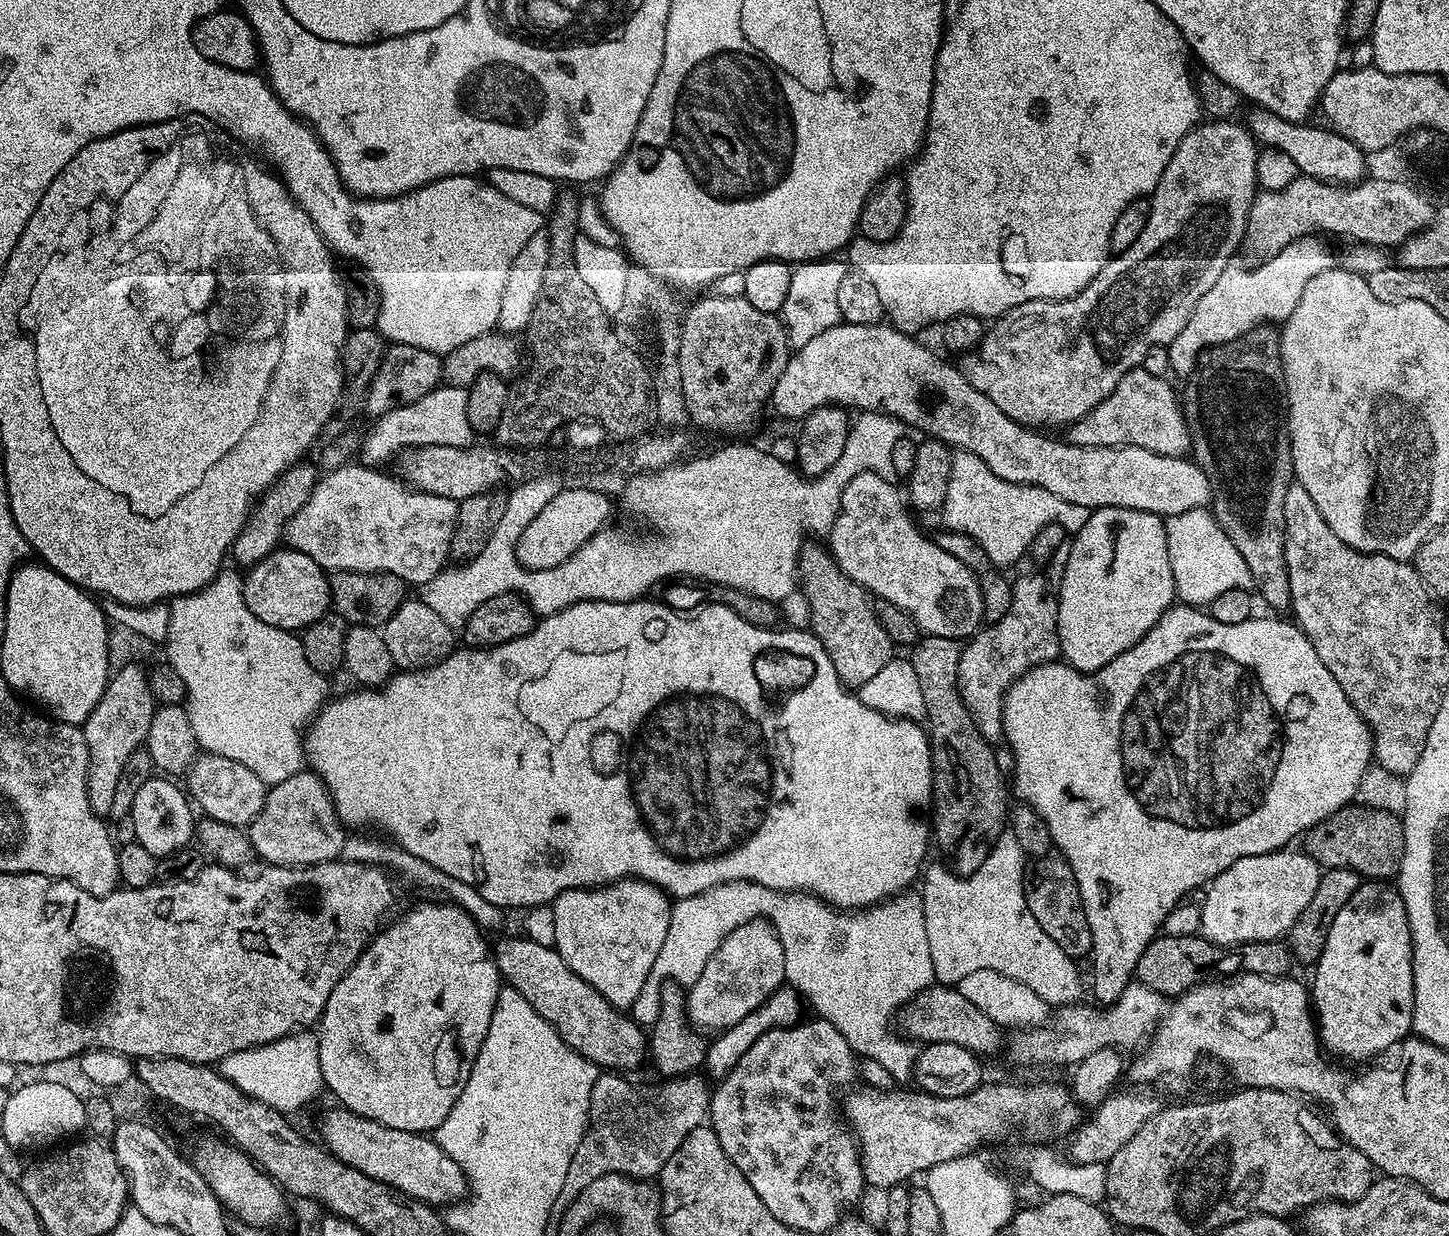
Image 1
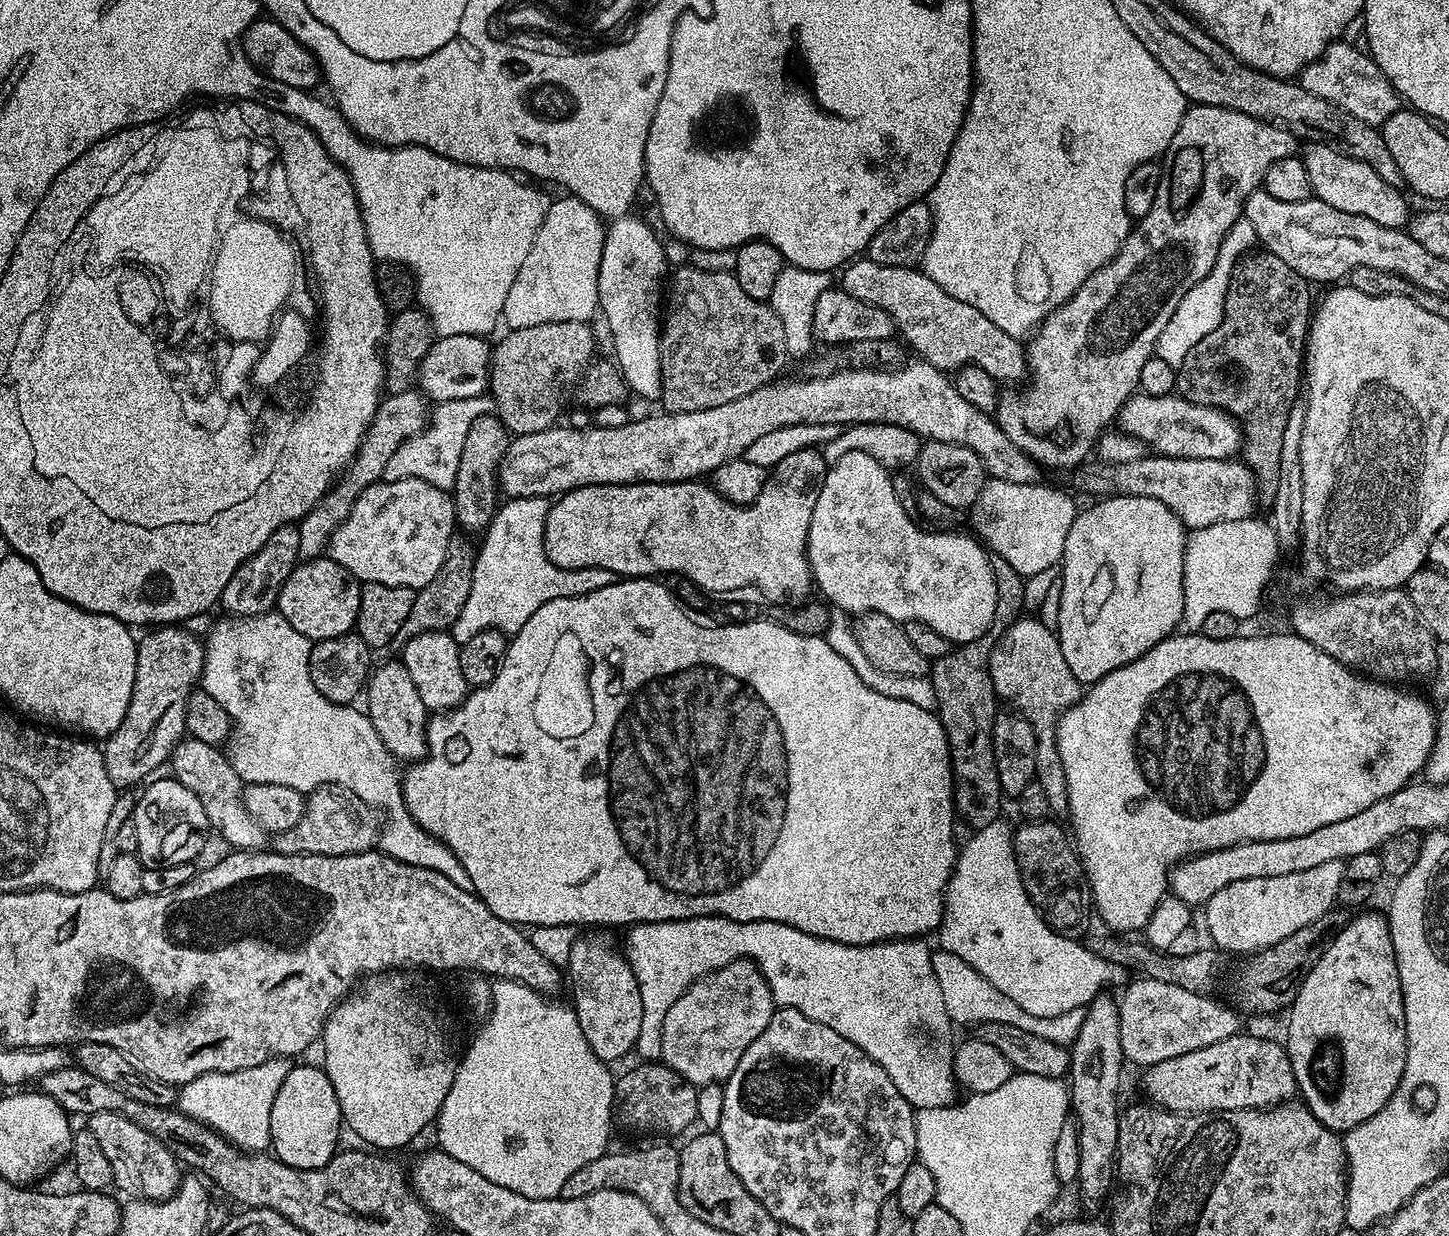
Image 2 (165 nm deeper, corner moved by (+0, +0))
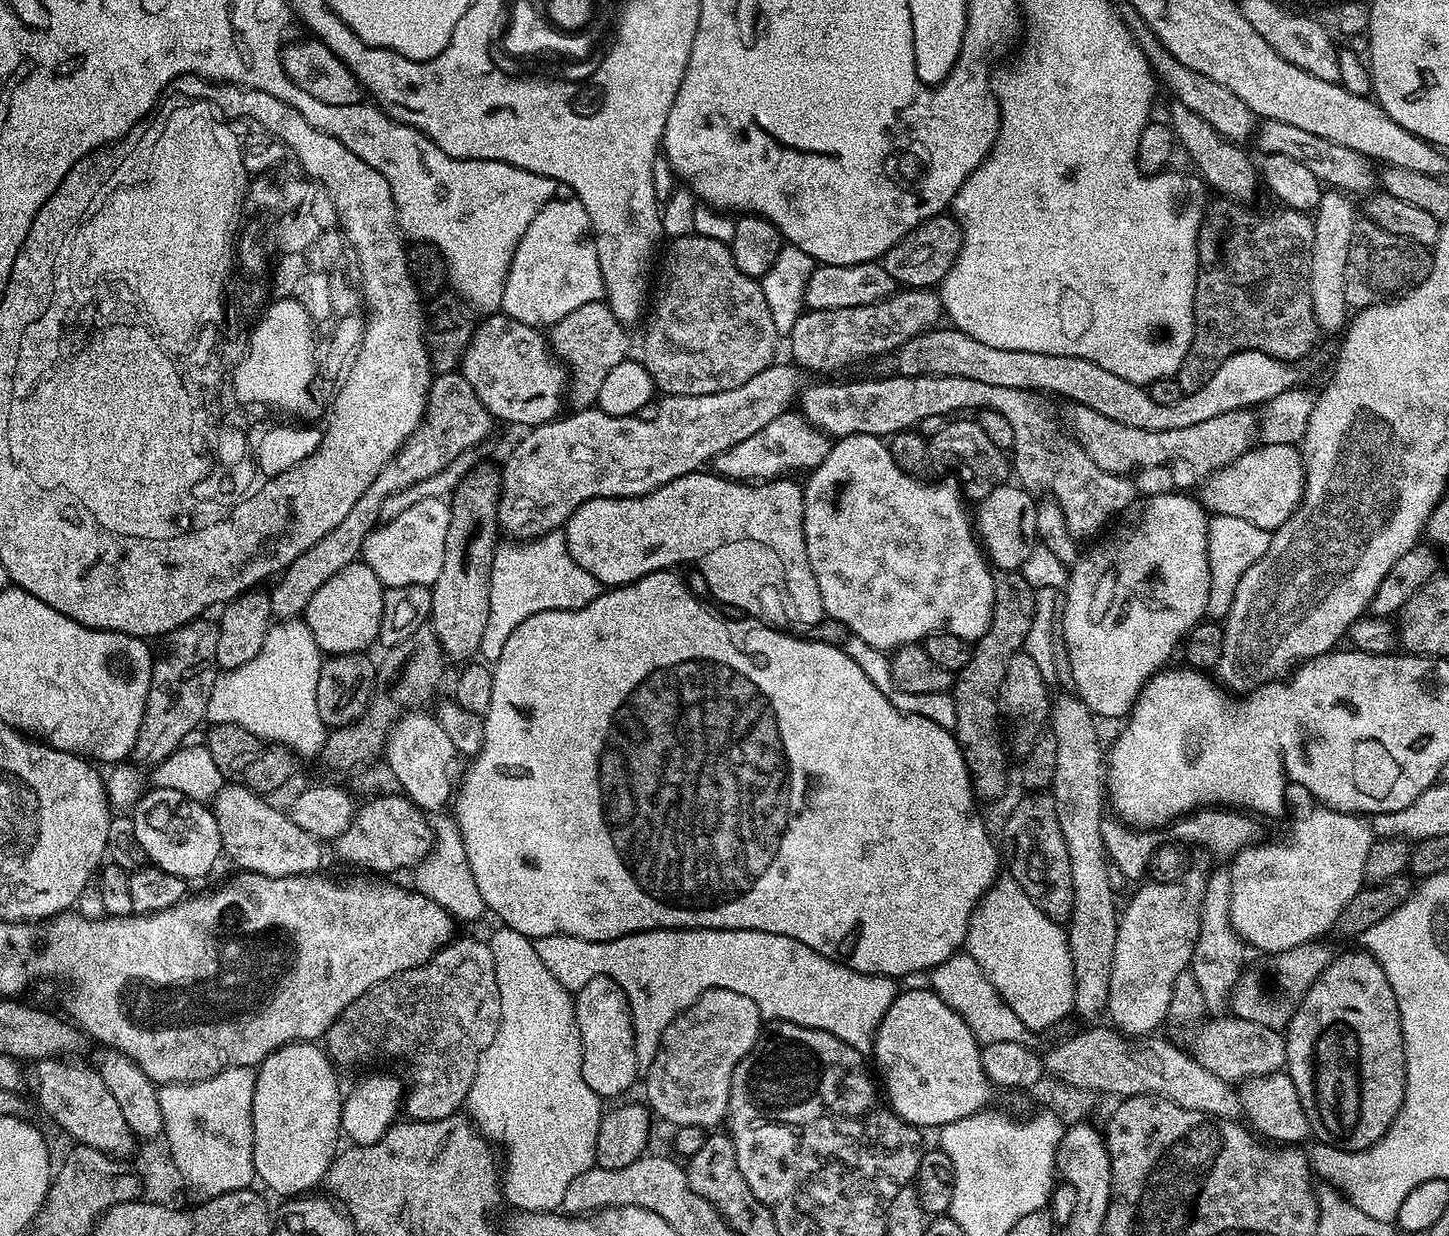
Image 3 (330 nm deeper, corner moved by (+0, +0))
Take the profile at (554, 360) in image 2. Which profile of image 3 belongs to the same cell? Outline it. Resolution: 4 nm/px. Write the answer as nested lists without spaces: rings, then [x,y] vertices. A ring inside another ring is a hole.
[[[603,299],[578,306],[578,310],[570,310],[570,314],[550,328],[548,341],[553,353],[572,371],[570,400],[575,407],[591,407],[610,370],[627,359],[628,332],[629,329],[614,318],[610,306]]]

